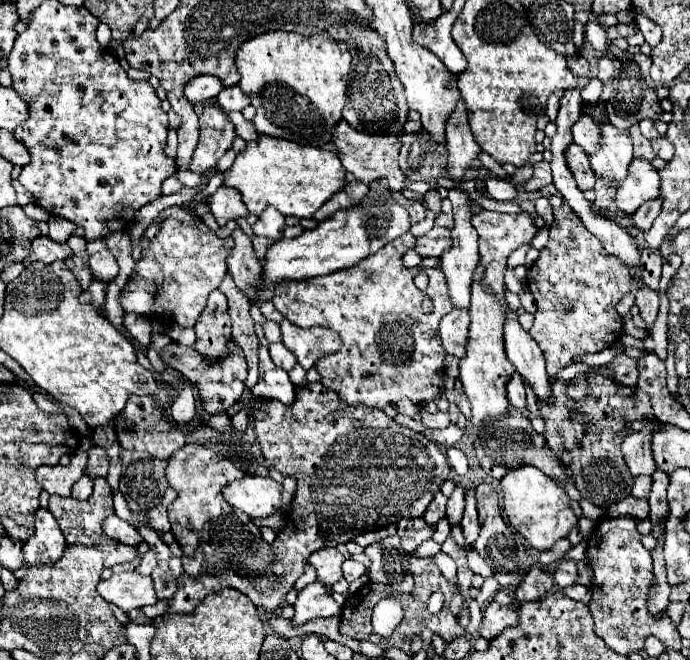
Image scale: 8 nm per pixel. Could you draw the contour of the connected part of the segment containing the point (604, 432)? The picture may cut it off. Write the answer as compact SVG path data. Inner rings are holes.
M591 374L587 379L590 394L582 400L570 400L566 396L568 382L552 380L552 400L550 404L542 404L538 400L540 414L546 424L546 442L552 452L574 472L574 484L580 490L582 498L592 502L594 506L608 508L618 500L630 496L632 476L624 464L620 454L622 438L630 432L640 430L642 420L652 420L652 406L646 394L640 394L636 388L616 385L613 380L599 374ZM554 434L562 440L554 440Z

